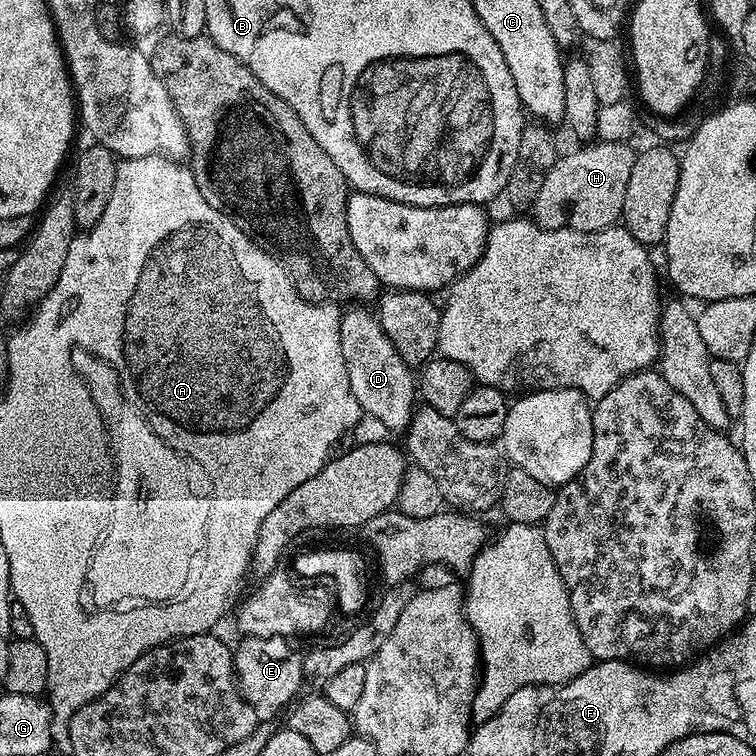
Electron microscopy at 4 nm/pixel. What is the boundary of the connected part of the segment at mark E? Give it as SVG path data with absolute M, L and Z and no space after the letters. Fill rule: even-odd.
M249 636L241 639L240 649L234 652L236 675L245 700L264 708L291 705L297 699L304 683L304 658L291 648L283 636ZM264 707L264 708L263 708Z

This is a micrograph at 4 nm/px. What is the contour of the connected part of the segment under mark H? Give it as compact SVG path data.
M597 141L580 150L574 150L566 155L557 157L553 169L546 174L538 197L532 207L532 218L546 229L562 229L572 227L579 232L597 232L600 229L613 227L623 215L626 196L626 185L637 158L637 151L632 150L629 143L620 141L610 143Z

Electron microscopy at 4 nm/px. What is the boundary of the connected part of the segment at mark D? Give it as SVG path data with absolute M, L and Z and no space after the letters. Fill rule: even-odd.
M362 306L349 308L352 309L345 309L341 315L339 338L342 341L342 356L346 362L347 377L350 378L351 393L367 417L369 415L384 427L401 433L411 422L418 402L413 371L394 349L373 313L371 315Z

